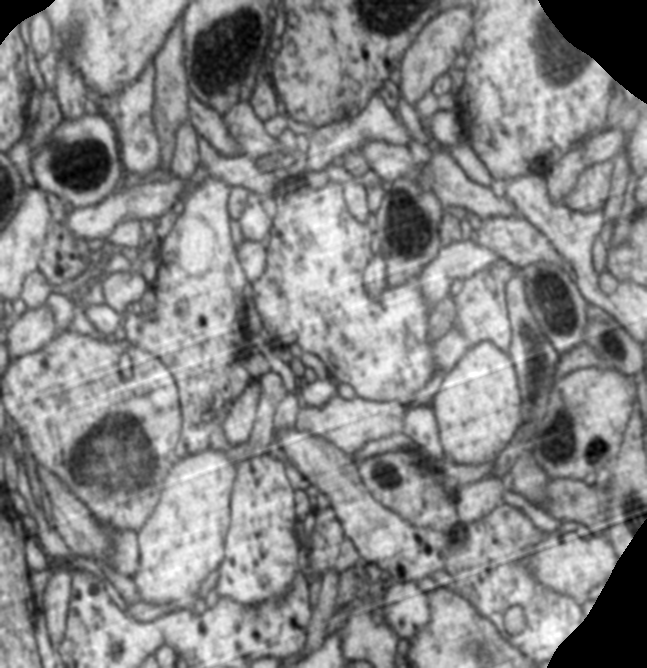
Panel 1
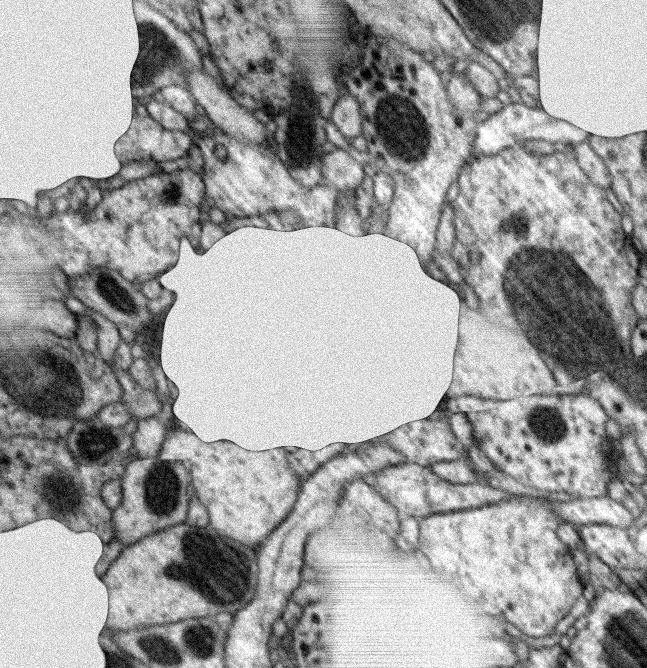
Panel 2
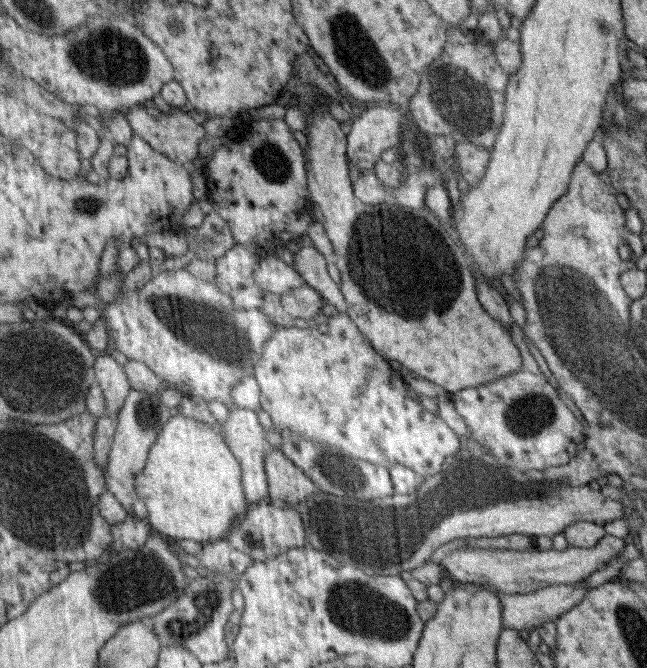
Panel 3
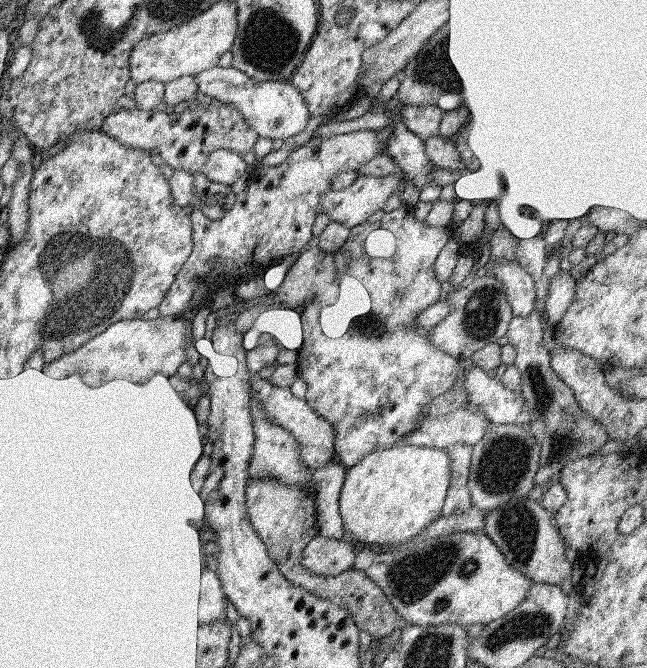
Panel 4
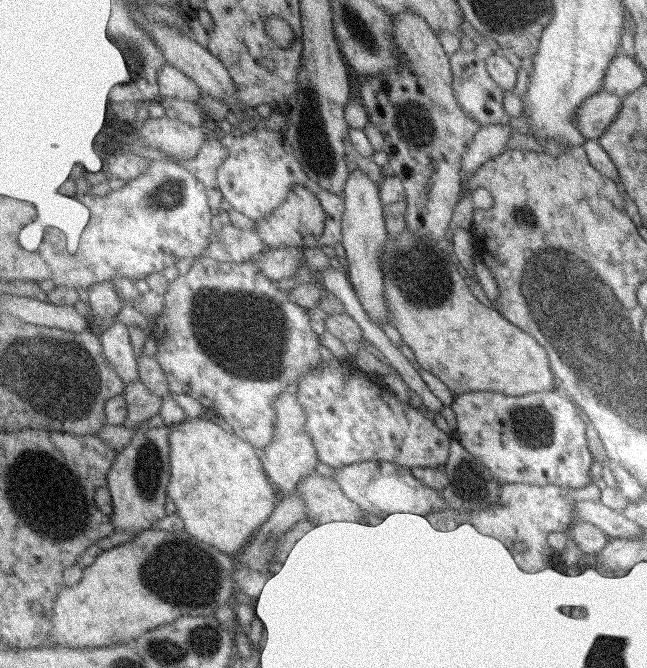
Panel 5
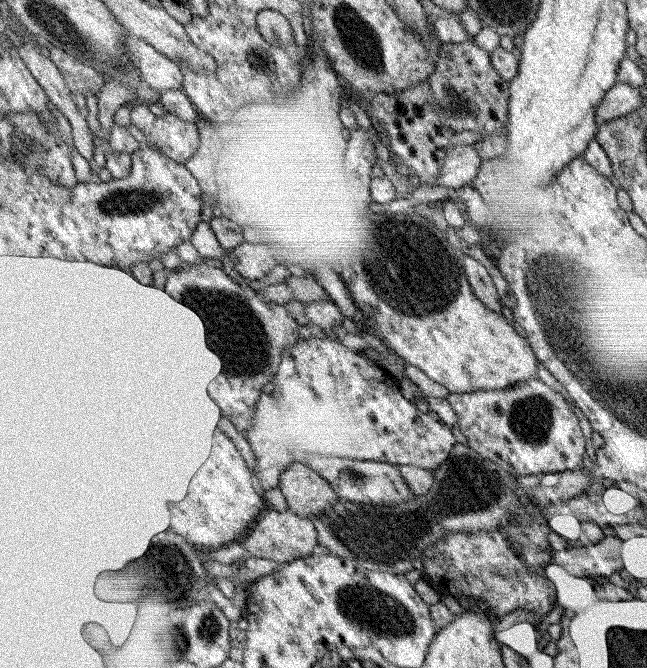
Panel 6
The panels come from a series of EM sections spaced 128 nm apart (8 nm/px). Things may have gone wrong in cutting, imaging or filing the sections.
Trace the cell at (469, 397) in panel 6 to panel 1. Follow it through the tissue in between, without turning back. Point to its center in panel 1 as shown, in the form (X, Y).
(261, 548)

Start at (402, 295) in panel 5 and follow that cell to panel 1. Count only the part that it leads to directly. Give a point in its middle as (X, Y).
(180, 545)

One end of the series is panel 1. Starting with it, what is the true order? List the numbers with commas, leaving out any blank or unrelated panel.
1, 4, 2, 5, 6, 3

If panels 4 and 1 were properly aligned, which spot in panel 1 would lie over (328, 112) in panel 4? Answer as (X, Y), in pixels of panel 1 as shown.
(169, 174)

